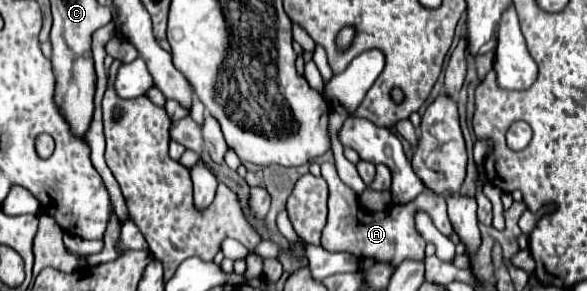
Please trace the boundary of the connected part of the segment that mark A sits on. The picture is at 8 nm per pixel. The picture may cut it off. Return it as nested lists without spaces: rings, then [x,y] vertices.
[[[323,163],[321,175],[329,183],[329,215],[327,215],[327,225],[322,231],[320,244],[322,247],[327,247],[329,251],[349,251],[357,257],[373,257],[375,261],[389,261],[393,265],[399,265],[403,259],[423,259],[425,239],[415,227],[417,211],[425,211],[433,219],[433,223],[439,225],[439,231],[443,235],[453,233],[451,221],[447,217],[445,199],[439,195],[423,193],[409,203],[395,203],[385,211],[367,213],[365,209],[361,209],[357,193],[341,181],[335,163]]]

